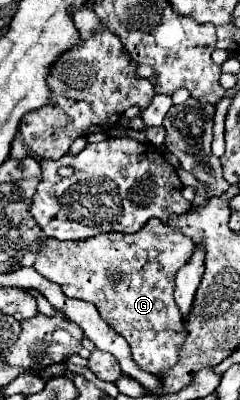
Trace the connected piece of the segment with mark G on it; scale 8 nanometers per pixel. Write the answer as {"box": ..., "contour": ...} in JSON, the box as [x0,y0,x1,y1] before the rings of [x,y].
{"box":[34,218,194,374],"contour":[[[152,218],[142,230],[134,234],[108,232],[82,242],[60,242],[54,238],[44,238],[36,248],[34,270],[42,274],[46,280],[56,282],[68,298],[92,302],[98,308],[100,316],[106,320],[106,324],[122,338],[126,338],[134,362],[150,374],[160,374],[178,362],[178,350],[180,344],[184,342],[184,320],[180,316],[180,310],[176,308],[172,294],[174,294],[174,276],[190,260],[192,252],[194,252],[192,238]]]}

